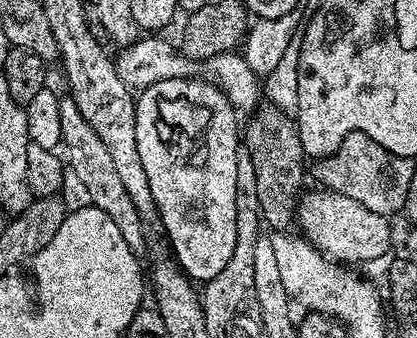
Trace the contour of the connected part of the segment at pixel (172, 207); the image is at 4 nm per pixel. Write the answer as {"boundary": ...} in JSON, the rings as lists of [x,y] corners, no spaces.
{"boundary":[[[174,78],[156,82],[137,93],[134,109],[136,110],[136,150],[140,150],[140,162],[144,162],[144,174],[148,174],[148,186],[152,186],[152,198],[158,207],[160,228],[166,231],[166,236],[170,239],[170,248],[174,251],[171,252],[173,259],[177,260],[178,267],[190,277],[191,281],[205,282],[216,278],[216,274],[220,274],[220,270],[228,266],[228,258],[232,258],[232,250],[236,250],[236,162],[240,151],[239,113],[221,87],[206,78],[188,80]]]}

